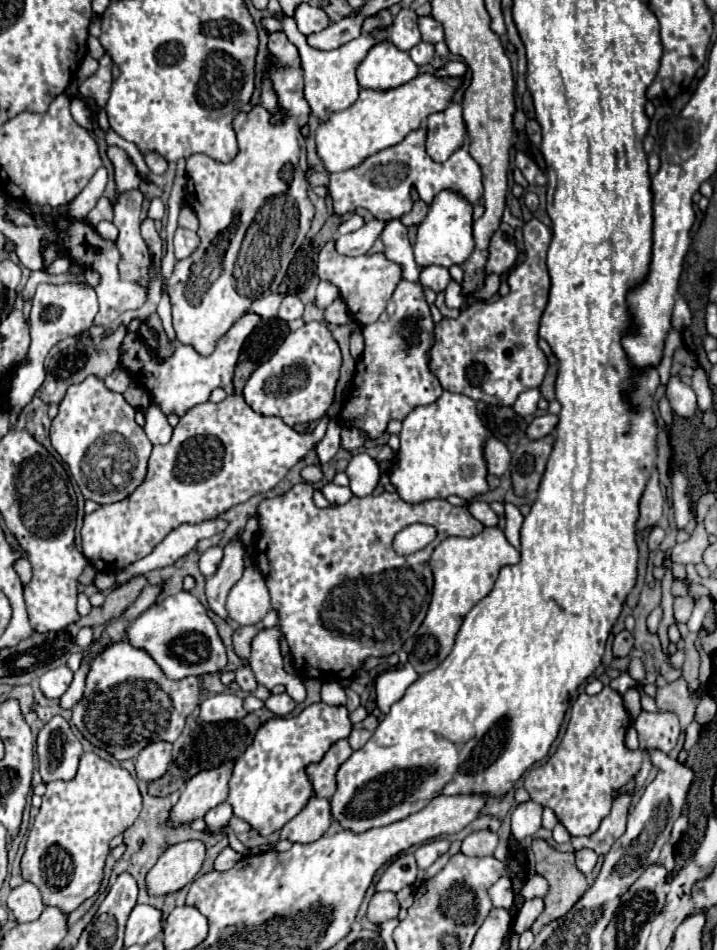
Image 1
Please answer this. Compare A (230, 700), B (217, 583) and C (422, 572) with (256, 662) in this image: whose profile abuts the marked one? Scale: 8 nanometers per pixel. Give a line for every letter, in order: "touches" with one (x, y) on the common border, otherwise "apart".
A: apart
B: apart
C: touches (279, 629)

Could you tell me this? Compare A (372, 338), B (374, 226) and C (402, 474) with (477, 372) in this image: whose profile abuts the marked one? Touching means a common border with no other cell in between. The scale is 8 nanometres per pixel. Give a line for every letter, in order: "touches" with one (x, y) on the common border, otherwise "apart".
A: touches (429, 360)
B: apart
C: touches (463, 394)

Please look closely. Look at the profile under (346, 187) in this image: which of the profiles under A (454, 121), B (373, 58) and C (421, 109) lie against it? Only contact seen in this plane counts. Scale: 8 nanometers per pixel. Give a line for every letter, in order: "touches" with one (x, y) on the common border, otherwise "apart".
A: touches (428, 153)
B: apart
C: touches (378, 151)

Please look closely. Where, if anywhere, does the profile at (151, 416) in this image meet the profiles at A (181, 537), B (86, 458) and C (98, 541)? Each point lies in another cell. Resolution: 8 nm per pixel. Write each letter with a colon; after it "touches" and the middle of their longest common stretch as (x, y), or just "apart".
A: apart
B: touches (146, 436)
C: touches (165, 443)

